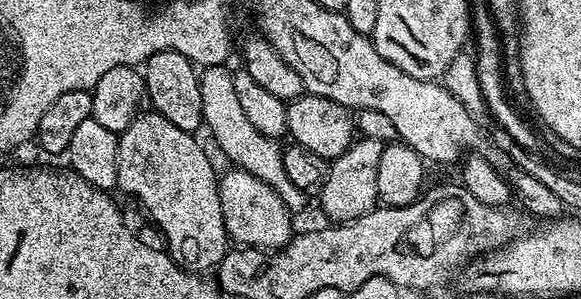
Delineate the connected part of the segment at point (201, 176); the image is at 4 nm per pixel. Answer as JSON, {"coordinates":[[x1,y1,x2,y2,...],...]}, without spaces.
{"coordinates":[[141,113,125,131,119,132,118,138,120,144,116,187,128,195,133,195,152,214,153,221,168,238,168,254,181,267,193,273,204,273,207,267,219,268,220,262,224,260,225,251,230,247,230,238,223,219,220,185,217,173,202,153,202,147,197,146,192,132,178,129,178,125,166,121,166,117,161,115]]}

